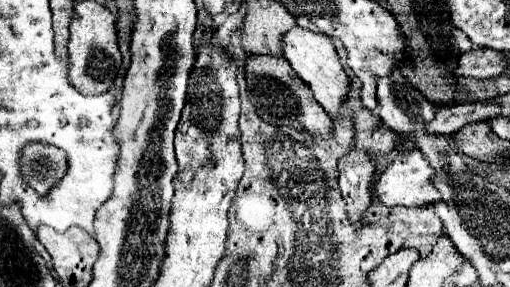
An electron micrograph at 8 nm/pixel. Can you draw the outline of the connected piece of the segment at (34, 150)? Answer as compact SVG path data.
M31 144L23 150L21 162L23 178L39 194L47 194L47 190L55 186L55 180L63 178L65 168L67 168L65 154L63 150L55 150L55 146Z

